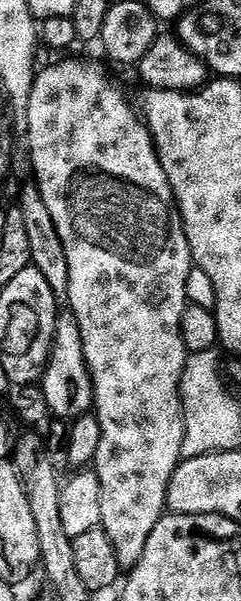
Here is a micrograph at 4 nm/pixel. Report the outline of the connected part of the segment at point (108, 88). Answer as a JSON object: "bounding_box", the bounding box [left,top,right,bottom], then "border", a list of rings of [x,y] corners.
{"bounding_box":[26,57,192,569],"border":[[[64,57],[61,63],[52,63],[49,67],[41,66],[36,72],[36,80],[34,81],[34,89],[30,93],[30,109],[28,110],[28,118],[26,126],[28,126],[28,155],[32,158],[32,171],[34,182],[40,188],[42,193],[42,201],[46,201],[46,209],[50,209],[50,217],[54,217],[54,229],[58,229],[58,237],[62,237],[62,249],[66,249],[66,265],[70,265],[70,289],[68,290],[67,306],[70,305],[70,314],[78,321],[78,329],[82,333],[82,349],[86,357],[86,365],[88,371],[92,375],[92,398],[94,400],[94,414],[98,425],[102,429],[102,441],[98,441],[98,453],[94,460],[94,470],[98,481],[102,481],[102,521],[100,526],[104,532],[110,537],[110,545],[114,545],[114,553],[118,553],[118,561],[121,568],[131,569],[138,565],[138,561],[142,557],[142,553],[146,553],[146,541],[150,541],[150,533],[154,533],[154,525],[158,525],[158,521],[166,514],[168,506],[168,486],[170,485],[170,477],[174,477],[176,466],[182,461],[180,454],[182,453],[182,441],[184,440],[184,410],[180,404],[180,378],[184,372],[184,362],[188,359],[188,352],[184,350],[184,342],[182,341],[182,333],[180,326],[182,325],[182,313],[188,306],[188,294],[186,293],[186,277],[190,277],[192,268],[192,254],[190,253],[190,245],[186,237],[186,229],[184,222],[180,216],[180,207],[176,204],[176,198],[172,192],[170,181],[166,177],[166,173],[160,164],[160,158],[156,152],[156,142],[152,139],[152,134],[148,131],[148,124],[138,114],[134,108],[128,104],[128,99],[124,96],[124,91],[99,67],[96,63],[87,63],[84,59],[68,59],[72,57]]]}

